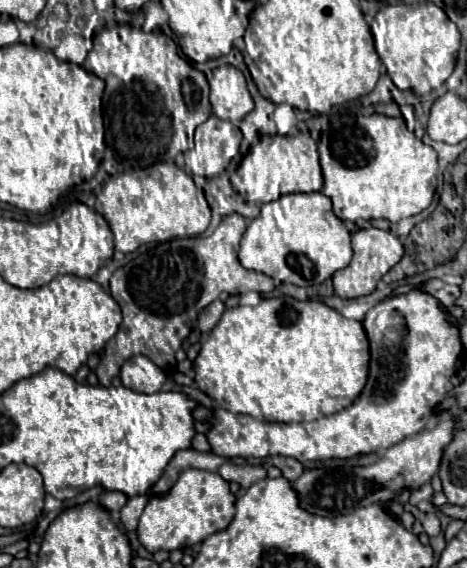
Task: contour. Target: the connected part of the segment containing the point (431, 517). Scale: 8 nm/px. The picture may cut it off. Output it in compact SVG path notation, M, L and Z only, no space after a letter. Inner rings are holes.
M428 513L428 515L424 517L422 525L424 525L424 531L426 531L430 537L440 533L440 519L438 519L434 513Z

